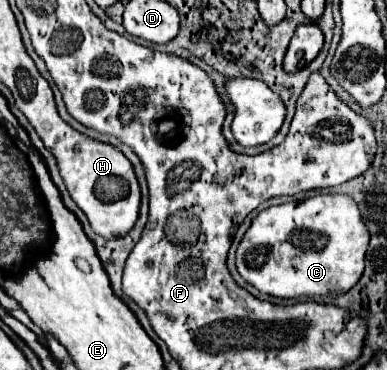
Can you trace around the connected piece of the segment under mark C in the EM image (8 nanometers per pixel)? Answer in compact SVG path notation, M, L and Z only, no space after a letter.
M318 194L302 202L286 202L262 210L250 224L236 250L236 270L256 290L276 298L300 296L338 296L348 292L364 270L364 254L370 234L362 222L360 210L350 196Z

